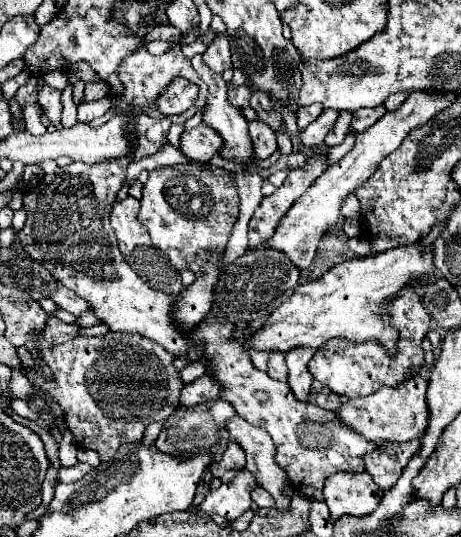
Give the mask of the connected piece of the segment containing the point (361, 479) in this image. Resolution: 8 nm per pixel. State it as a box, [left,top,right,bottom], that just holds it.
[324,472,382,520]

